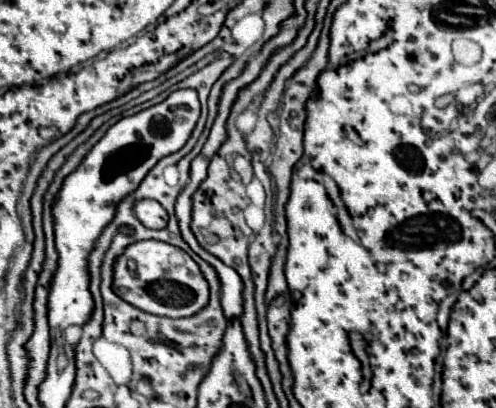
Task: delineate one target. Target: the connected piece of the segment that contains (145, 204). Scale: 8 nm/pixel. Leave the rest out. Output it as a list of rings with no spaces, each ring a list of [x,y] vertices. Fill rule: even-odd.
[[[140,199],[140,201],[136,201],[134,203],[134,215],[148,229],[164,229],[164,225],[168,221],[166,211],[160,209],[160,203],[152,201],[152,199]]]

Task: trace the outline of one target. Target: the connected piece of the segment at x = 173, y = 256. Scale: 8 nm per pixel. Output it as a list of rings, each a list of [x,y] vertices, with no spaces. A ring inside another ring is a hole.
[[[136,241],[116,257],[112,291],[140,311],[164,317],[190,317],[208,303],[208,283],[182,249],[162,241]]]

